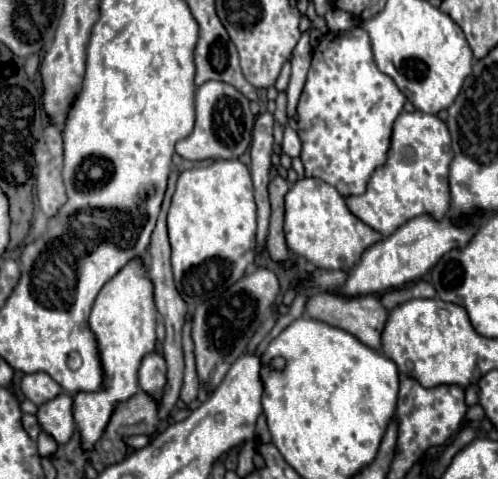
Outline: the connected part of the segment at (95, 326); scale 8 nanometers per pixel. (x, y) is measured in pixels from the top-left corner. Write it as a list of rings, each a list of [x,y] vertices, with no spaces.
[[[130,262],[124,266],[110,282],[100,290],[92,314],[90,328],[98,342],[100,362],[104,370],[102,388],[96,392],[74,394],[74,422],[80,432],[82,450],[94,450],[96,442],[104,436],[106,424],[110,422],[114,410],[120,402],[126,402],[138,394],[138,368],[144,354],[154,350],[156,344],[156,306],[152,298],[152,284],[146,276],[148,268],[140,262]]]

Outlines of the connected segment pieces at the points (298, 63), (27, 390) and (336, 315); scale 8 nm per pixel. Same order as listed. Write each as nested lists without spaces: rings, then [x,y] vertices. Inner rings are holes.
[[[306,32],[296,44],[294,56],[292,56],[292,76],[290,76],[290,86],[286,90],[288,92],[288,120],[292,120],[296,114],[296,104],[306,82],[310,60],[312,60],[312,46],[308,42],[308,32]]]
[[[36,372],[36,374],[26,374],[20,382],[22,394],[32,400],[36,406],[42,406],[44,402],[56,398],[62,388],[58,382],[54,382],[46,372]]]
[[[320,292],[312,296],[306,302],[306,316],[312,320],[322,320],[334,328],[342,328],[362,340],[362,344],[380,350],[380,338],[382,338],[382,328],[388,320],[388,310],[380,304],[376,296],[360,296],[360,298],[344,298],[344,296],[334,296],[330,292]]]

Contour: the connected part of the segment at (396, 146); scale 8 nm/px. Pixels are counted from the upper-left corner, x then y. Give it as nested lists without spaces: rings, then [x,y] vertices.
[[[418,110],[402,112],[394,122],[386,164],[372,174],[366,192],[362,196],[346,198],[346,204],[354,216],[358,216],[364,224],[382,236],[390,236],[410,218],[422,214],[430,214],[434,220],[442,220],[450,208],[448,170],[452,158],[454,152],[450,146],[450,132],[438,116]]]

